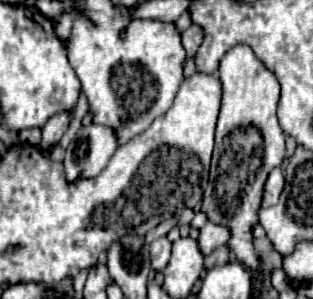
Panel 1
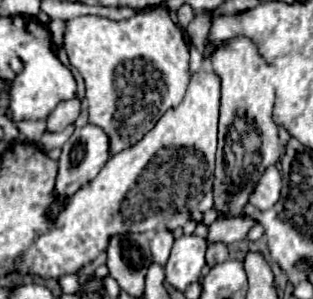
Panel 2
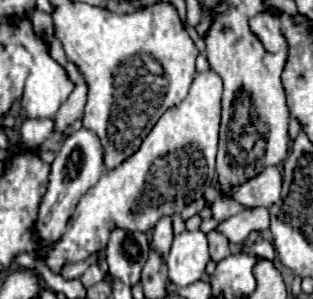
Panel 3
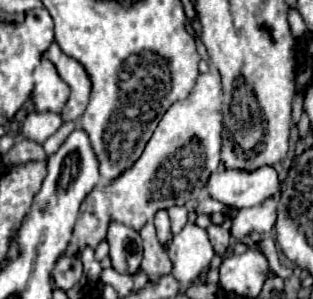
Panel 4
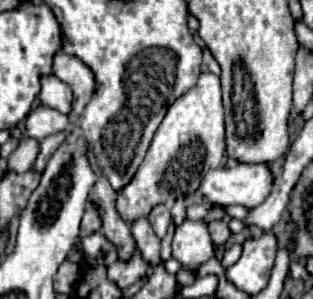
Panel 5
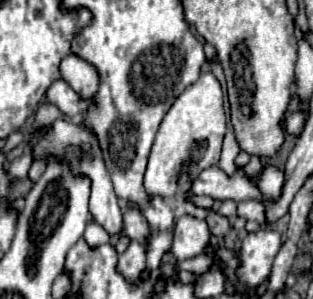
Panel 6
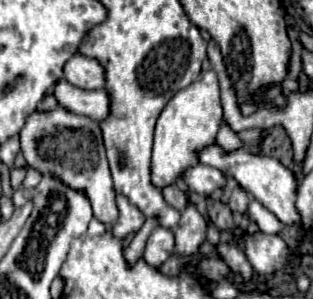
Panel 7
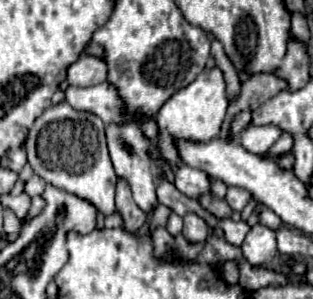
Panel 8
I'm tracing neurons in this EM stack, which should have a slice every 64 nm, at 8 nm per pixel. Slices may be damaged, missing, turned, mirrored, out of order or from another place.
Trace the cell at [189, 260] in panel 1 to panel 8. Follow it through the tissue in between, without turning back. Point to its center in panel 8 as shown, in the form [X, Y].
[196, 230]

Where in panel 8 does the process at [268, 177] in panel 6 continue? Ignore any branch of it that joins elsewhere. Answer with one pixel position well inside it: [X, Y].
[276, 187]

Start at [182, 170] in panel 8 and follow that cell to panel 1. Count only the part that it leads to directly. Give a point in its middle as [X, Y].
[276, 181]

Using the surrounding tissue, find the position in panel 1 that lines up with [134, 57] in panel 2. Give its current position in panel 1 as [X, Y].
[133, 57]

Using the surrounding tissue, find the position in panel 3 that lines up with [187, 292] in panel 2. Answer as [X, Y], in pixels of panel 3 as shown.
[188, 292]

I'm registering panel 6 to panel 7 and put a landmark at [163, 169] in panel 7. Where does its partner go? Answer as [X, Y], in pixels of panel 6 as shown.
[164, 171]

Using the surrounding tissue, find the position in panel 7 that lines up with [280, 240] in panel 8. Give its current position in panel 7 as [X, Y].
[290, 249]

